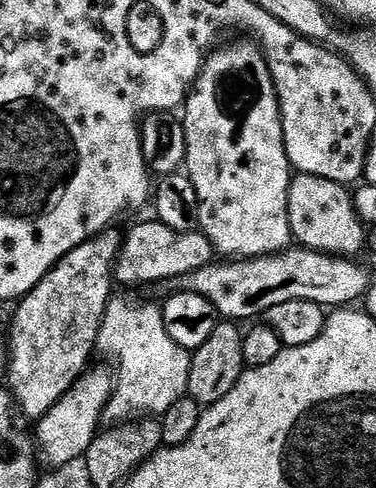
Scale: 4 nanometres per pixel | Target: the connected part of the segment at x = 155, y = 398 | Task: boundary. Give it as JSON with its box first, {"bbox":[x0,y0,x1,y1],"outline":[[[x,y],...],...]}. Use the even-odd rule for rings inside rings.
{"bbox":[101,304,193,415],"outline":[[[110,304],[105,313],[105,322],[101,324],[101,337],[109,340],[110,351],[121,364],[121,386],[115,389],[115,405],[117,401],[119,412],[133,413],[129,415],[164,415],[171,407],[175,407],[175,403],[179,403],[179,399],[186,397],[193,359],[190,350],[179,347],[179,343],[167,335],[167,327],[158,306]]]}

